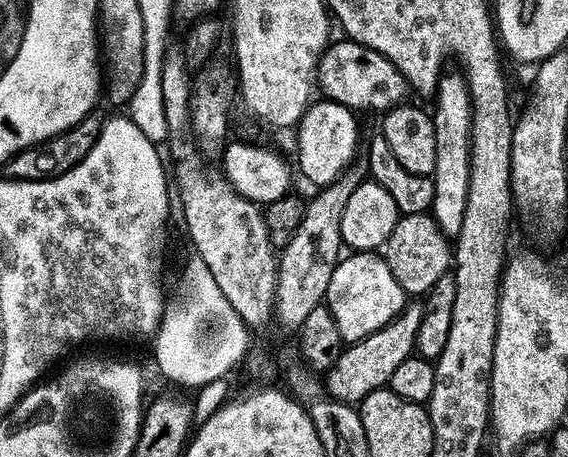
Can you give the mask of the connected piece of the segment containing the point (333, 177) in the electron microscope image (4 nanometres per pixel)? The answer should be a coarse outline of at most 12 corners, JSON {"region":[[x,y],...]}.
{"region":[[318,100],[298,130],[298,162],[315,188],[355,165],[355,111]]}

